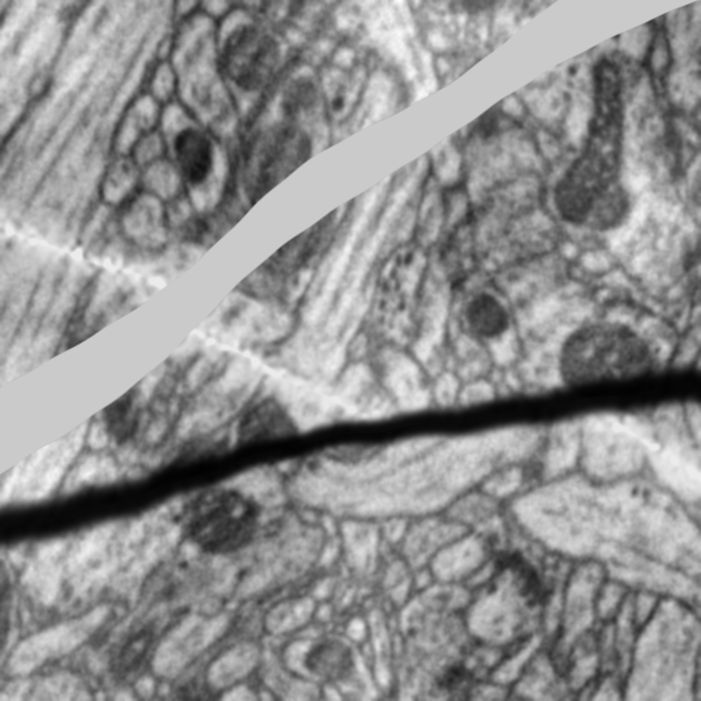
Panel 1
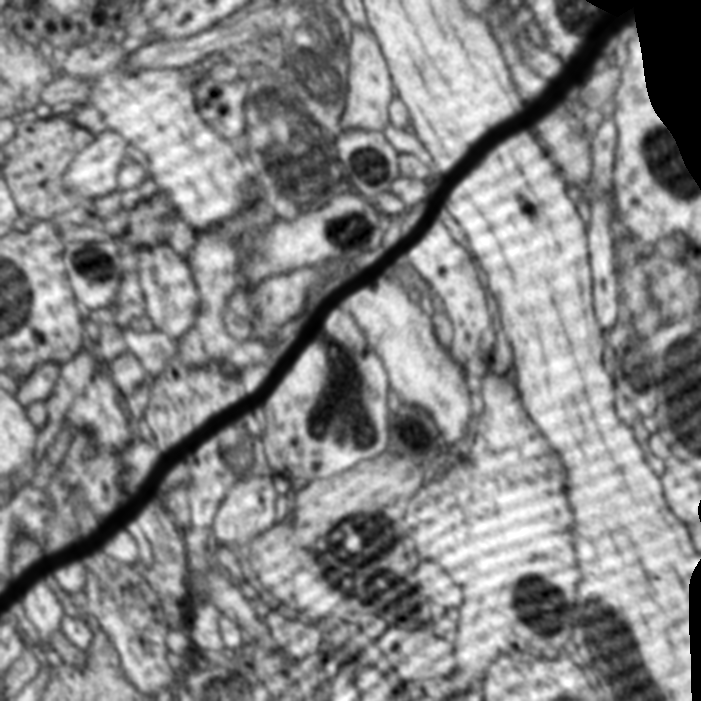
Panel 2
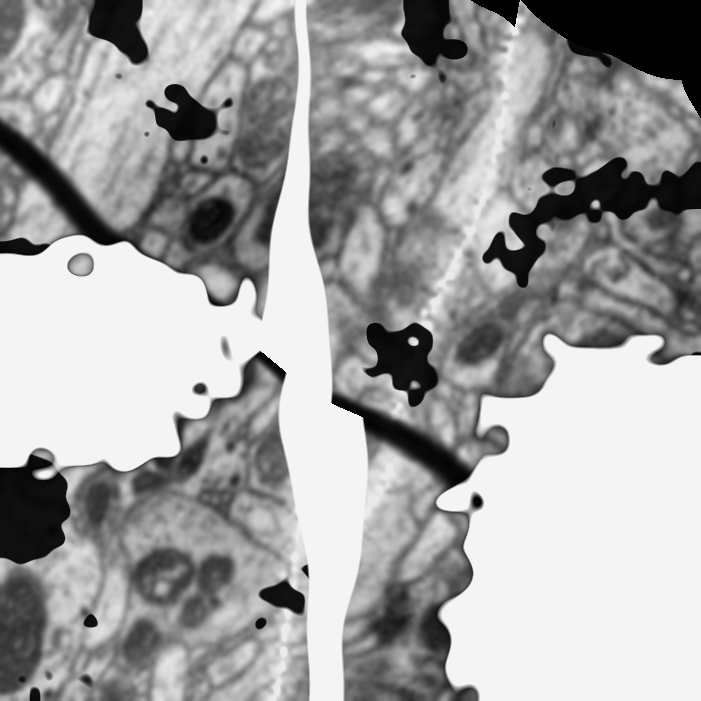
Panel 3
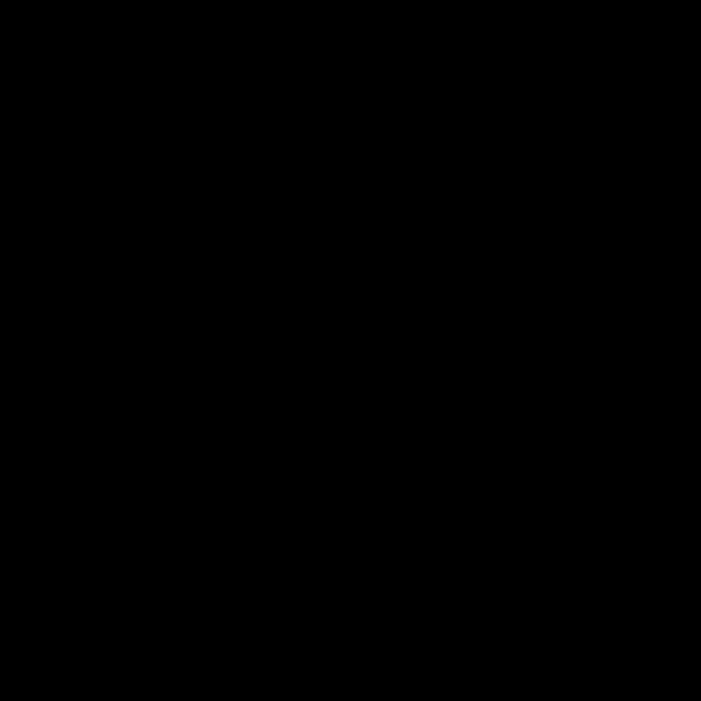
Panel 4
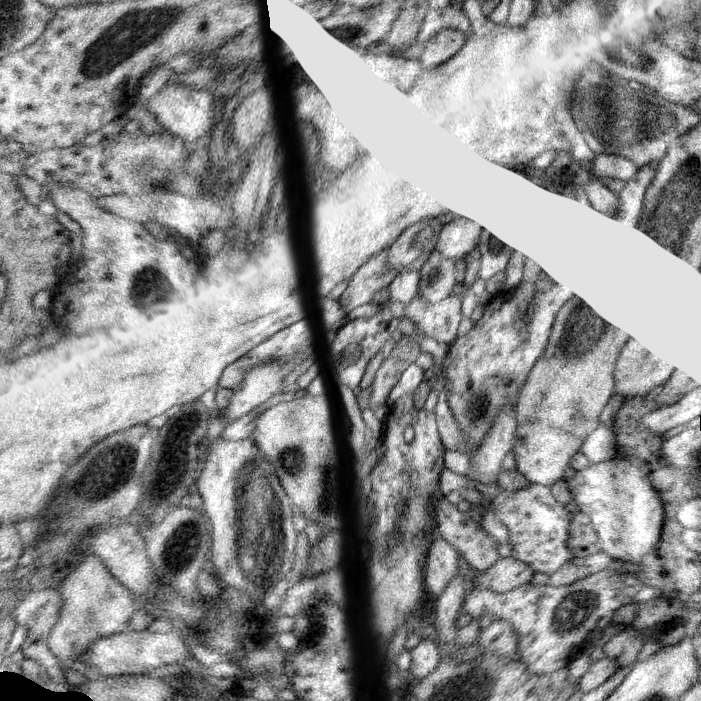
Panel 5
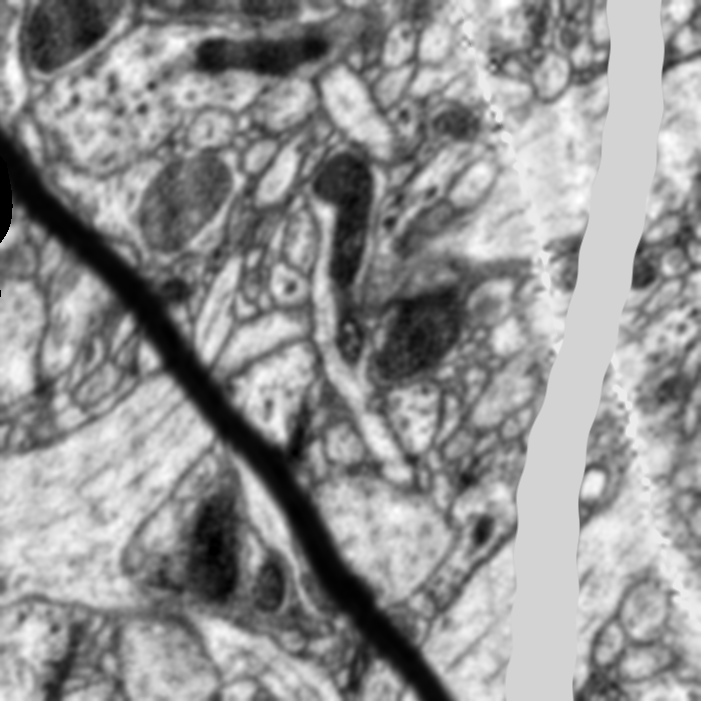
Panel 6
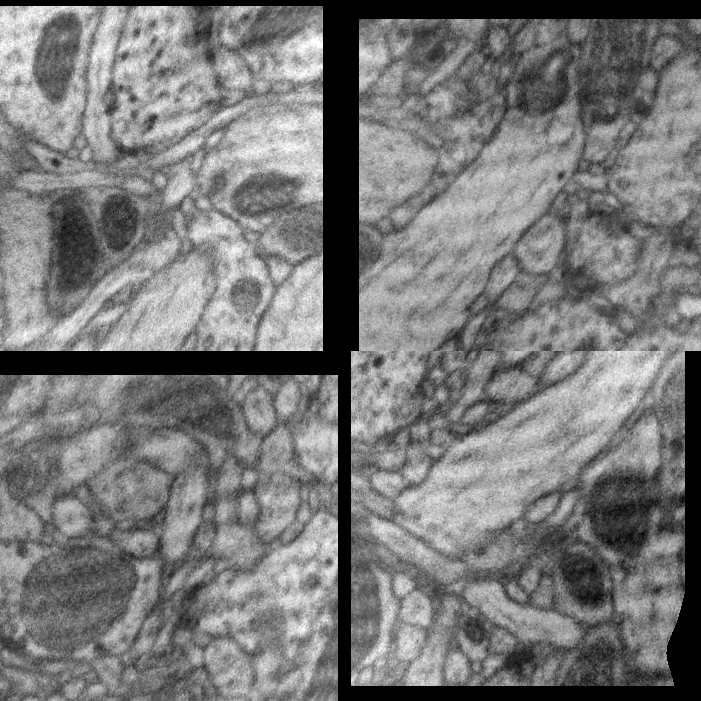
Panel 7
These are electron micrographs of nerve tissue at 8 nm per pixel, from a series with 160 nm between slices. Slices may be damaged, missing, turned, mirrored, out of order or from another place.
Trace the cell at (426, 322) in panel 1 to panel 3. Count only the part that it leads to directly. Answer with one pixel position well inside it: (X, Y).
(352, 376)

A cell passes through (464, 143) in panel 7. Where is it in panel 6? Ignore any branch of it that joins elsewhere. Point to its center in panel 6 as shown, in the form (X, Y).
(488, 507)

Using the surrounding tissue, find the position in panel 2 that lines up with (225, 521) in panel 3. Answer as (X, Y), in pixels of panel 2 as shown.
(288, 500)

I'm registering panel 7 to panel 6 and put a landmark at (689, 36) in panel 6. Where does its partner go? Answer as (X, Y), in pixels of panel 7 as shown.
(532, 383)

